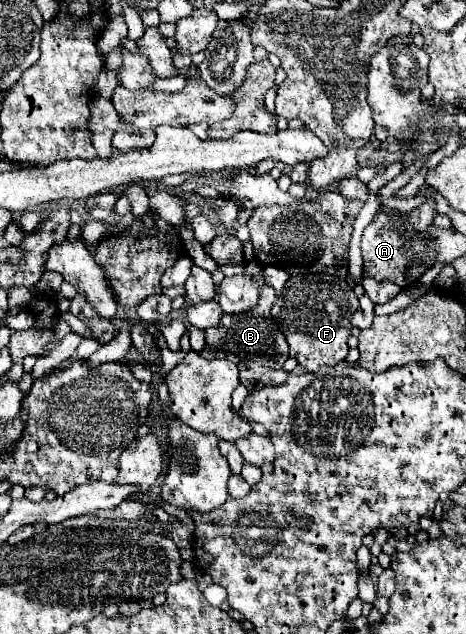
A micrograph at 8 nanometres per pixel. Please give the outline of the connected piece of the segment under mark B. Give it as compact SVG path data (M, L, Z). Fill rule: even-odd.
M264 285L260 291L260 299L258 305L244 311L244 313L224 313L220 319L220 325L216 325L216 329L206 329L206 345L210 347L222 347L228 353L236 353L236 357L254 361L258 365L270 367L270 369L282 369L284 361L288 359L288 343L284 333L278 329L270 309L276 303L276 291L270 285Z

